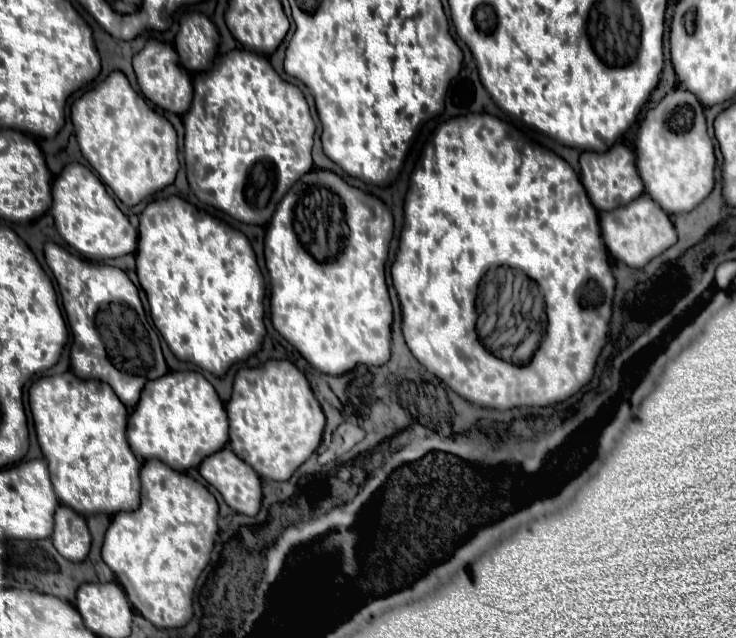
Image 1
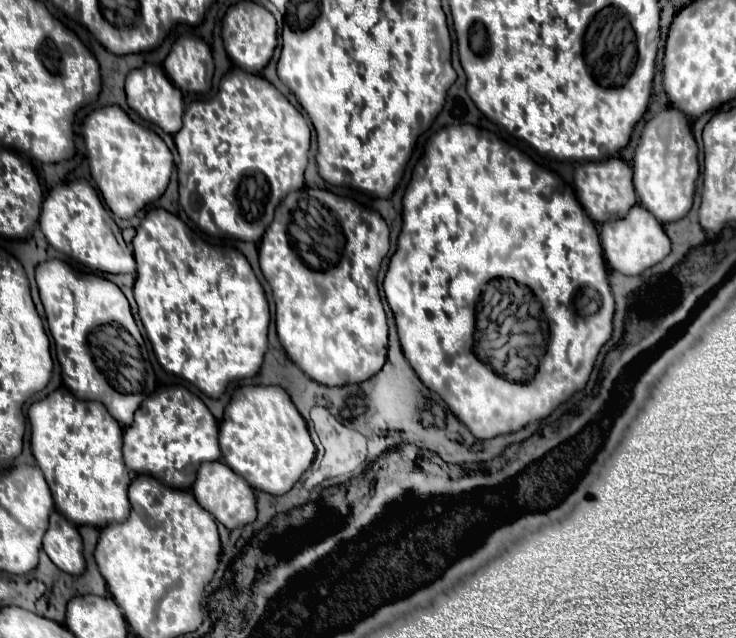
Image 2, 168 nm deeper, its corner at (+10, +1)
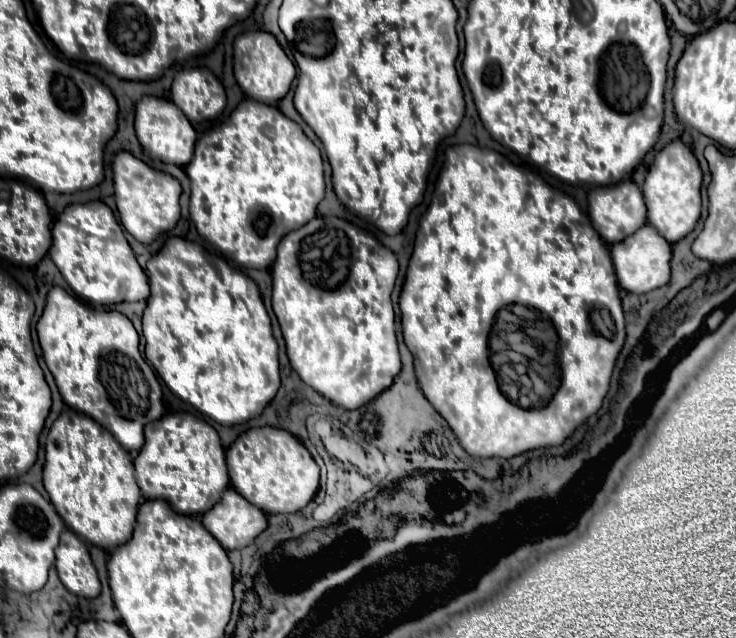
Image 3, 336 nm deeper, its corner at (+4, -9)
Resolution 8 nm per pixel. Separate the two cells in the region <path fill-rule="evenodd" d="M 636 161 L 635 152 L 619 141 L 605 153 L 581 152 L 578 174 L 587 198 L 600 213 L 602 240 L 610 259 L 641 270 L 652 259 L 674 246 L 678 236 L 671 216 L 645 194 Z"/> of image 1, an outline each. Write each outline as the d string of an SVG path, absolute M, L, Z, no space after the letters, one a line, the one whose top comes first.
M621 141L614 144L605 153L595 151L581 152L579 156L579 176L590 198L592 206L601 212L618 210L645 194L640 174L638 174L635 152L627 148Z
M646 194L626 206L618 207L618 210L601 212L599 220L602 240L610 259L625 263L635 270L641 270L649 265L652 259L662 255L678 241L671 216L667 215L658 203Z

